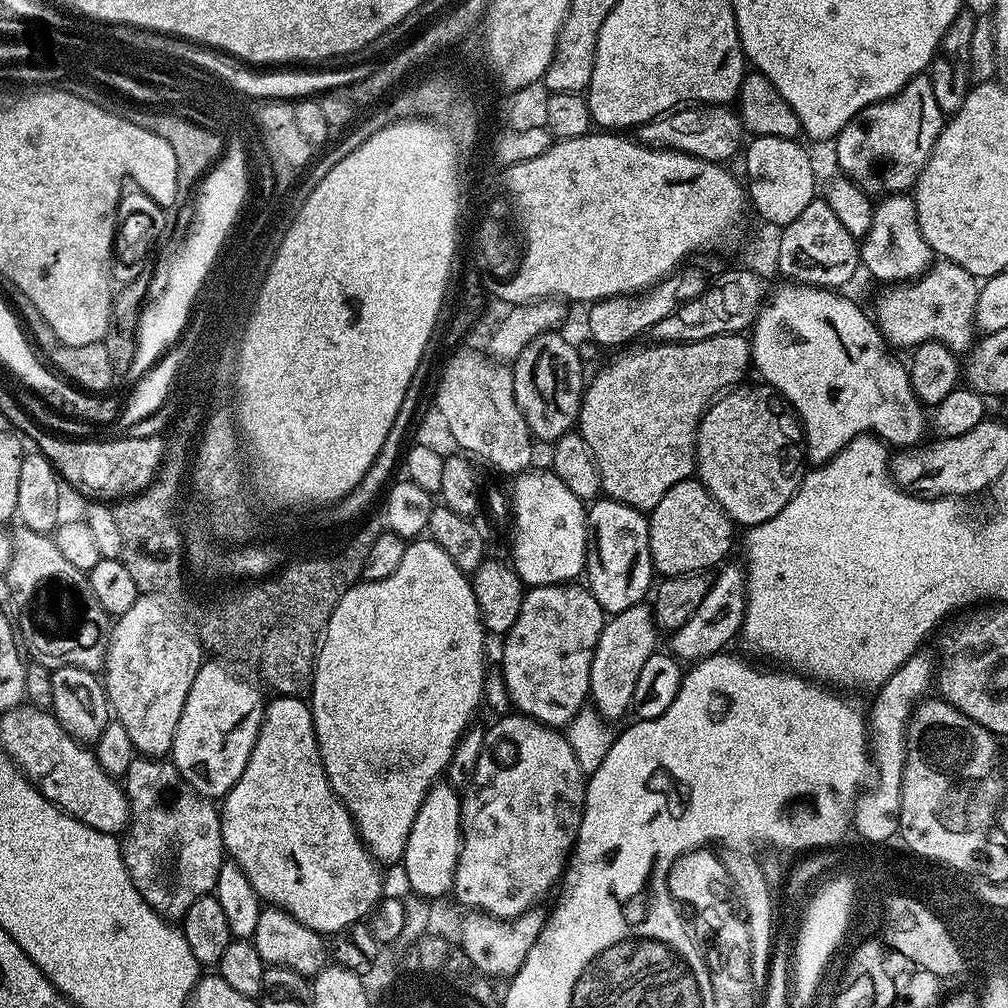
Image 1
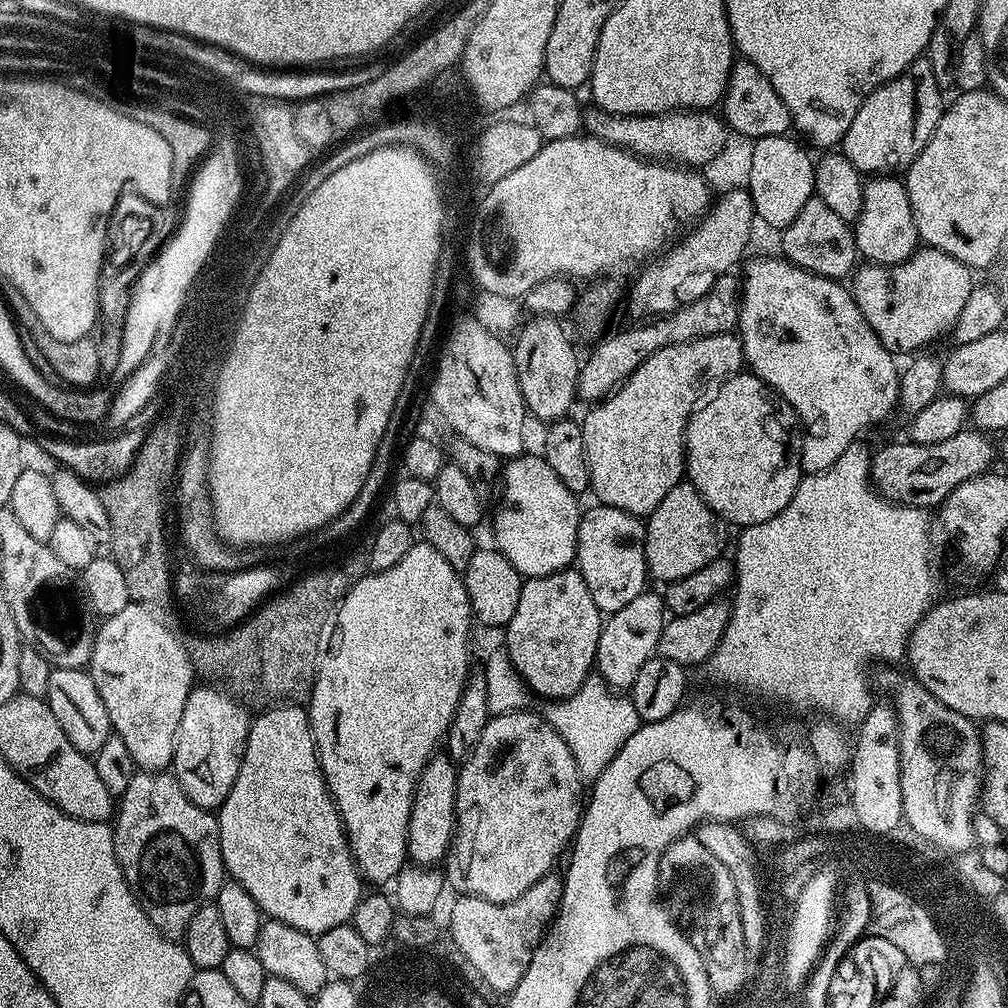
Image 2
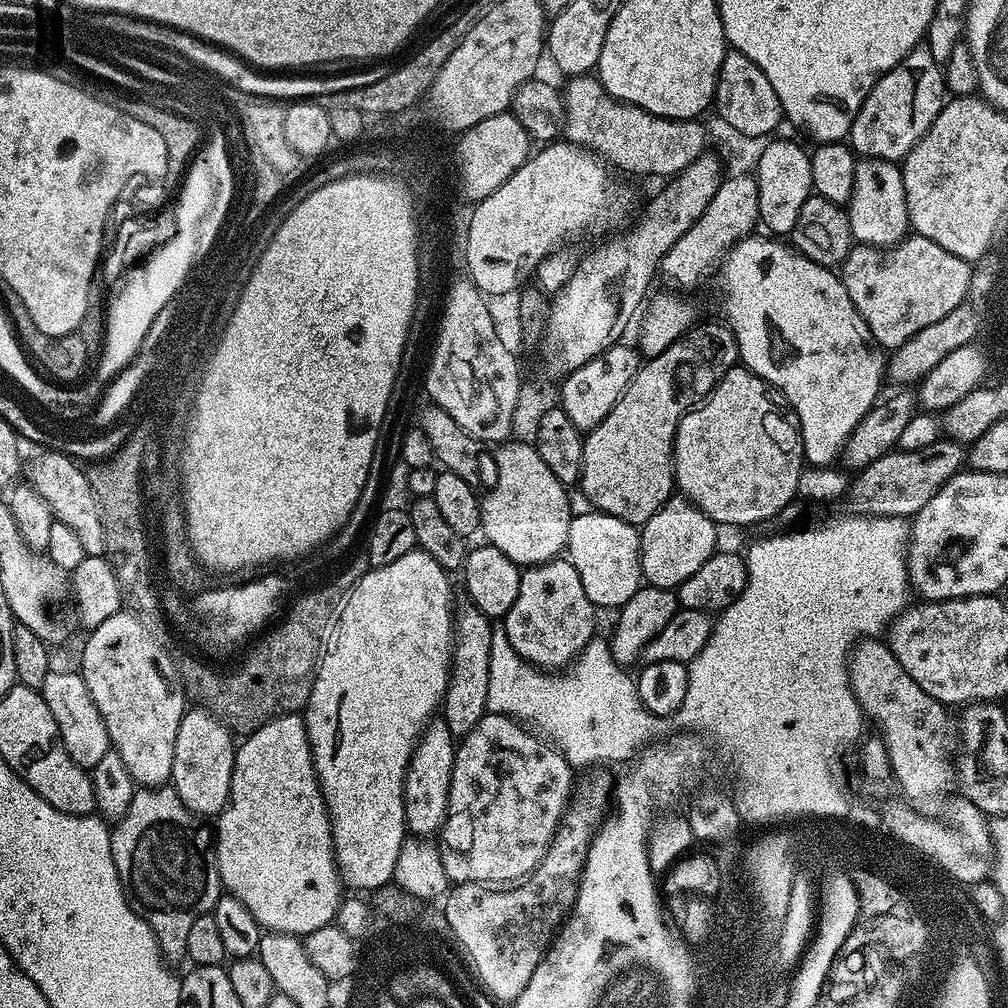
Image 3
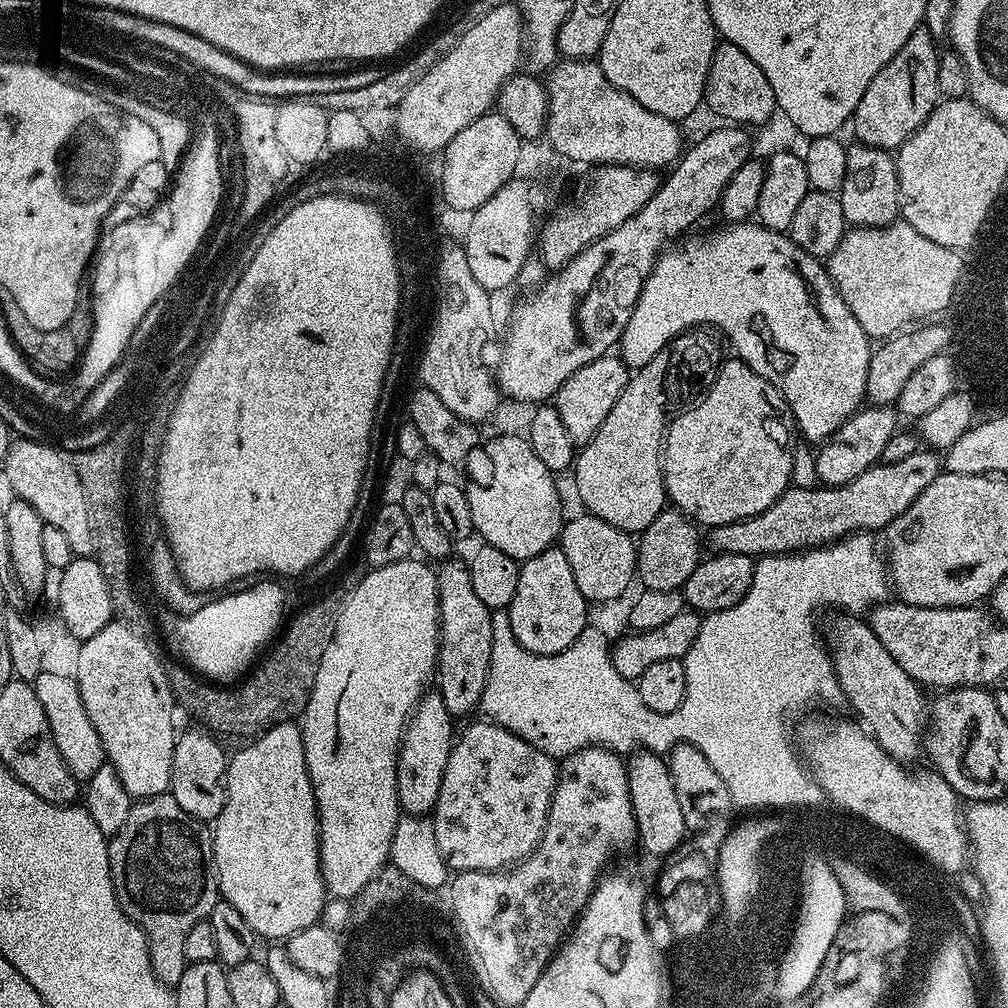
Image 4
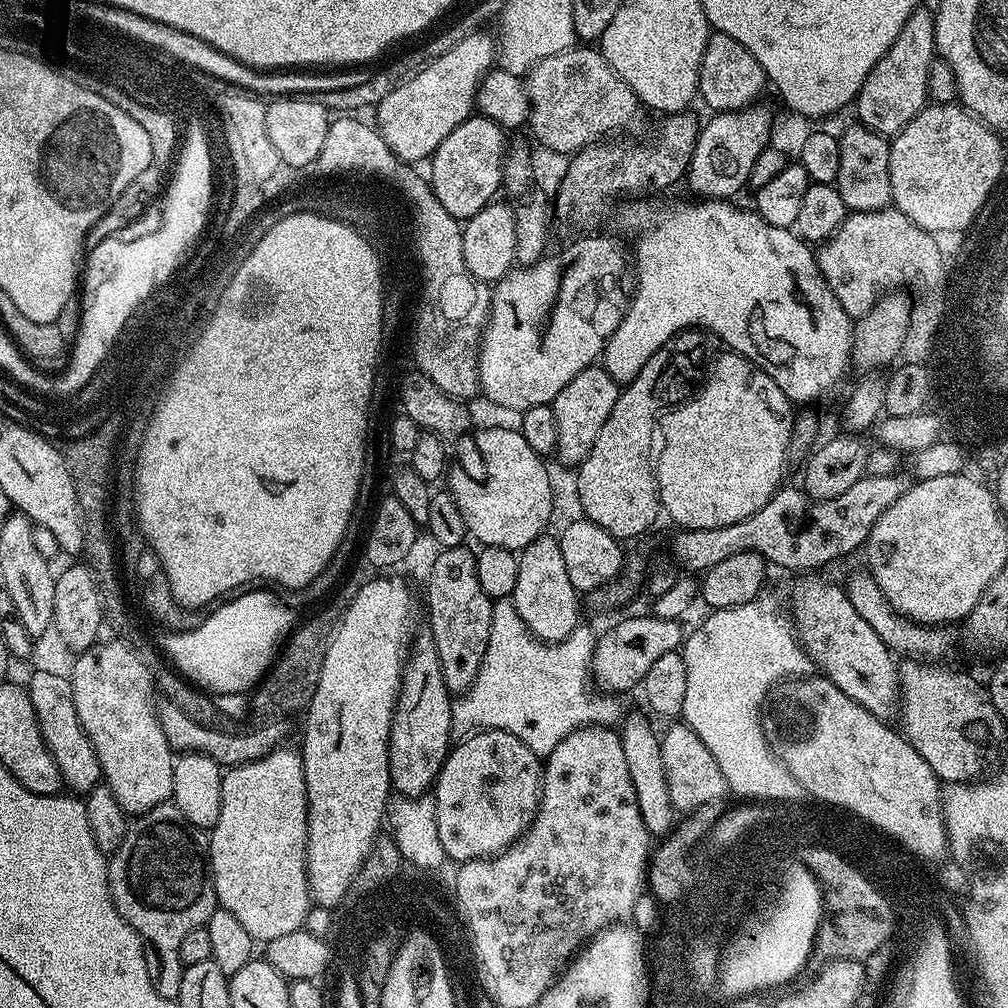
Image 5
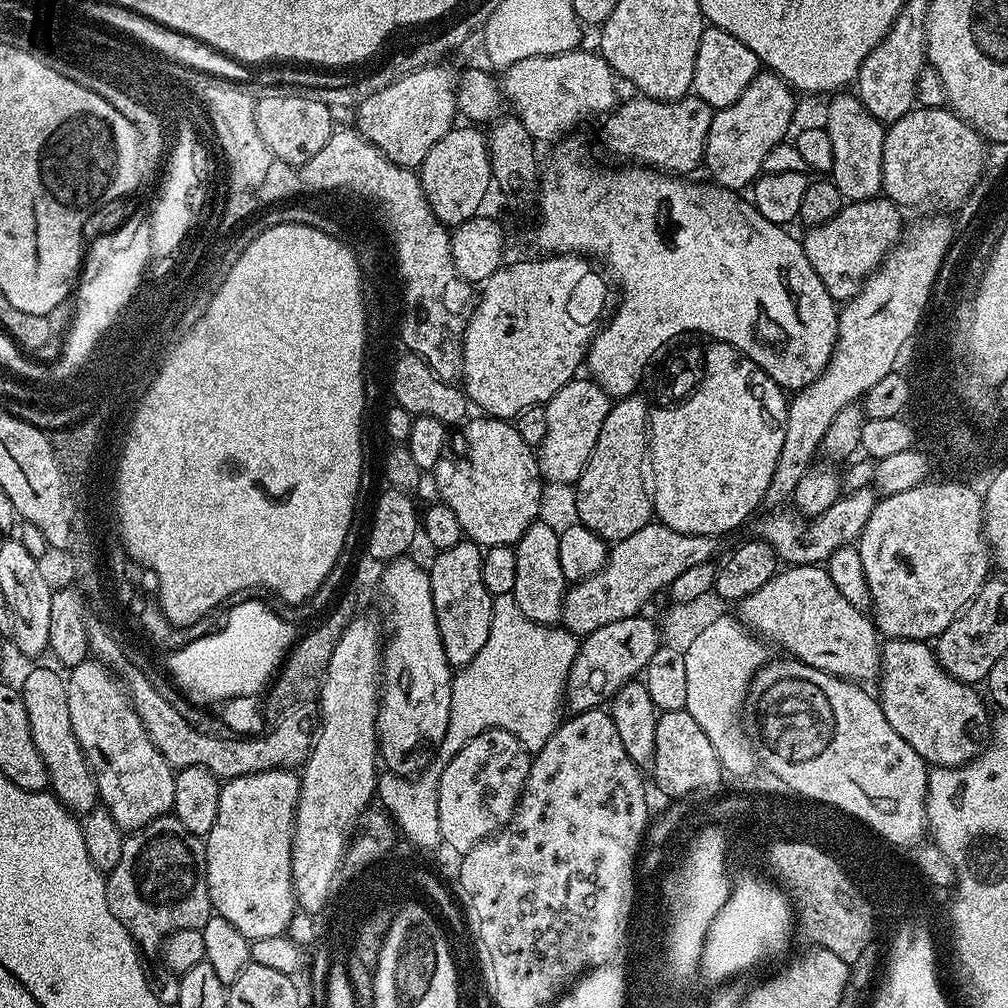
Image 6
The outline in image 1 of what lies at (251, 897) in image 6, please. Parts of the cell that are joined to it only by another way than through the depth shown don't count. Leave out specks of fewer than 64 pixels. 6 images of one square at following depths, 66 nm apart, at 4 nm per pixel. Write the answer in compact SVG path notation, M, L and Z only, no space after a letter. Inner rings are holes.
M276 696L267 701L264 710L264 721L260 727L258 738L254 742L254 750L250 754L250 762L246 762L246 770L242 770L242 778L238 778L236 785L223 797L222 807L219 809L220 825L222 826L222 842L224 851L230 857L231 863L237 864L250 878L250 886L260 896L265 905L273 908L281 908L283 912L289 912L302 926L310 926L310 930L321 934L340 934L352 924L359 924L371 913L372 909L380 903L380 872L377 861L372 859L371 852L360 841L360 834L356 831L356 824L352 815L336 791L330 786L328 775L324 769L324 763L320 757L320 747L316 741L316 731L312 721L312 709L299 696Z

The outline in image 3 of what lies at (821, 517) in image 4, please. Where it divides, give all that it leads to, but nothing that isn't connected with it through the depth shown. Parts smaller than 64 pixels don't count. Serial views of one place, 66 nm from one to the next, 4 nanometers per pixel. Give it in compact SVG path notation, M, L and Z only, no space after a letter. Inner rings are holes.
M939 438L925 449L903 452L893 450L882 458L870 462L855 473L854 479L846 489L846 501L853 513L862 516L903 516L916 515L955 472L966 464L966 452L957 441Z

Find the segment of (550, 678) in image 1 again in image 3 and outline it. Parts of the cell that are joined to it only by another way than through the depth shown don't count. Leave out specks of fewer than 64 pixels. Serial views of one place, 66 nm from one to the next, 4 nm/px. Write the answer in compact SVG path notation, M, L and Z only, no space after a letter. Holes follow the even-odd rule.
M566 558L525 567L518 582L518 598L502 617L506 638L516 653L541 670L563 670L597 635L596 605L586 598L578 570Z

